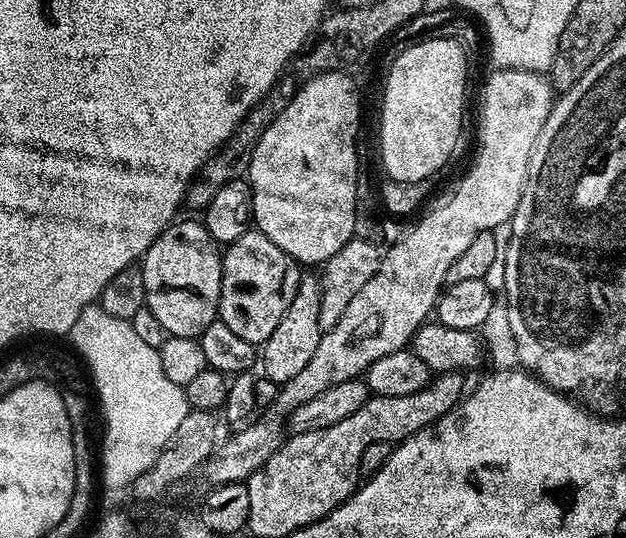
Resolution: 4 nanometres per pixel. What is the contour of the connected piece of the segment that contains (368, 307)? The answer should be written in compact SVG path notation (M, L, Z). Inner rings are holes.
M499 68L490 73L485 93L481 96L481 117L477 120L477 153L473 156L473 165L458 182L457 189L446 200L439 201L398 244L384 249L379 270L373 275L371 282L367 282L367 286L363 286L363 290L359 290L359 294L355 294L355 298L347 302L347 310L343 310L339 322L335 322L333 328L322 331L321 341L307 366L295 378L280 385L272 409L266 415L270 416L266 420L254 419L246 423L240 430L234 431L237 433L226 444L224 441L214 451L203 468L210 485L230 484L236 480L248 481L255 469L261 468L267 458L271 458L271 454L281 449L282 420L294 408L303 406L303 402L309 402L311 398L315 398L315 394L323 394L323 390L331 390L331 386L339 386L339 382L358 379L375 362L379 362L379 358L387 358L387 354L402 351L436 309L437 299L446 287L445 279L447 270L451 270L451 262L455 262L455 258L459 258L459 254L467 250L467 245L475 239L475 234L491 232L500 223L512 221L519 206L519 198L523 198L531 154L539 138L539 130L543 130L543 122L547 122L555 103L555 89L550 77L539 72Z

